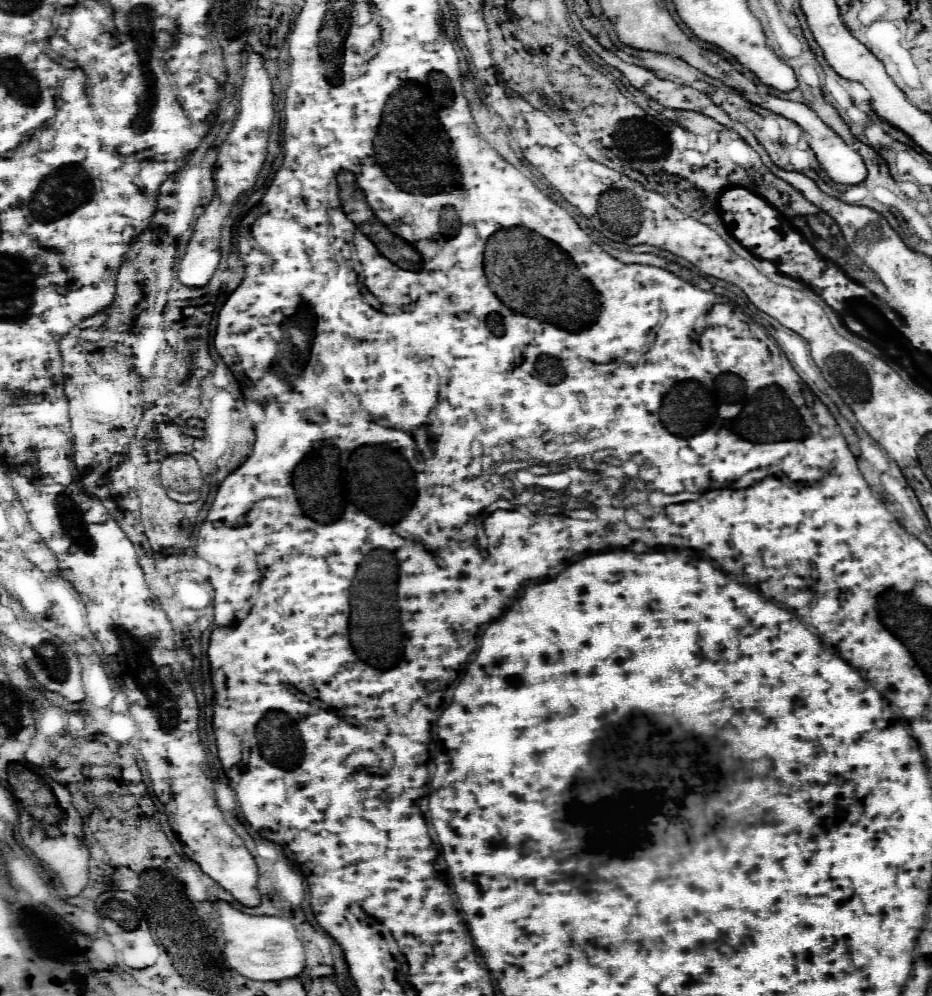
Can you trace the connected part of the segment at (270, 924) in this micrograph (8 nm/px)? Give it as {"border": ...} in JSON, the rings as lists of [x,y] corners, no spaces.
{"border":[[[219,900],[219,928],[223,932],[223,956],[229,968],[251,980],[283,980],[295,978],[305,968],[305,950],[295,926],[279,916],[249,916],[235,910],[229,902]]]}

